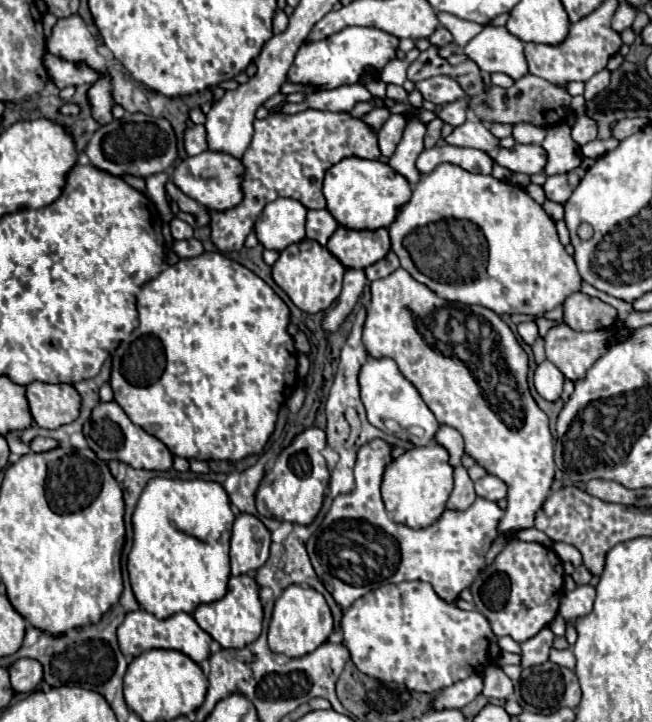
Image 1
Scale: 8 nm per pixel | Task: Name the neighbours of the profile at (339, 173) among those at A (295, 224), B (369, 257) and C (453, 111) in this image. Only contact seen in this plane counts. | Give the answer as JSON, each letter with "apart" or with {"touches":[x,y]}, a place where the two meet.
{"A":"apart","B":{"touches":[362,229]},"C":"apart"}

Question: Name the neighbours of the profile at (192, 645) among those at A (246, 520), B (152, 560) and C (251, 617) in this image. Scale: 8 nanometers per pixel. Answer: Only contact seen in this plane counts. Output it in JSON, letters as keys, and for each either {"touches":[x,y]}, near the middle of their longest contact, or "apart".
{"A":"apart","B":{"touches":[163,618]},"C":{"touches":[202,628]}}

